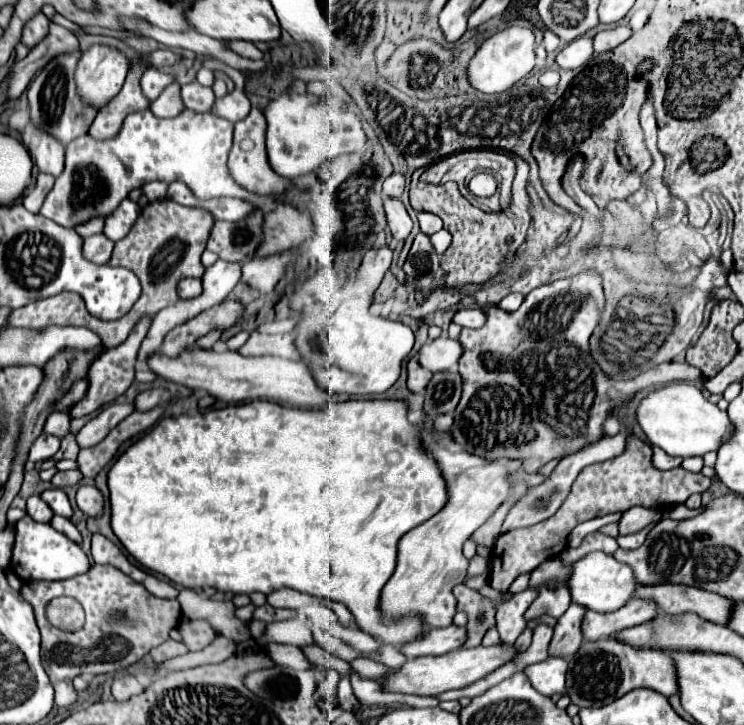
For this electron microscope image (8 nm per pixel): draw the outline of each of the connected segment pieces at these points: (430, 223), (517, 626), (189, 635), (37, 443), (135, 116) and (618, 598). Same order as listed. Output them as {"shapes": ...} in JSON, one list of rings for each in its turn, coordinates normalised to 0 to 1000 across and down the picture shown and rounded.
{"shapes":[[[[563,294],[560,299],[563,299],[566,319],[569,319],[571,324],[582,324],[582,321],[587,321],[587,319],[595,313],[593,302],[590,302],[587,297],[582,297],[582,294]]],[[[652,807],[644,812],[644,818],[652,821],[652,826],[663,826],[668,832],[668,870],[673,876],[673,884],[676,887],[692,887],[692,881],[708,865],[703,846],[708,843],[708,837],[722,823],[722,815],[706,812],[703,818],[679,821],[676,815],[668,818],[663,810]]],[[[249,854],[243,859],[241,870],[243,870],[246,887],[251,890],[254,898],[276,895],[292,879],[292,873],[286,870],[284,862],[278,862],[278,857],[257,857],[257,854]]],[[[52,600],[52,603],[44,608],[42,619],[39,619],[39,636],[50,639],[50,636],[69,633],[77,622],[79,622],[79,603]]],[[[200,150],[176,156],[160,181],[160,189],[128,194],[120,186],[112,186],[90,200],[87,236],[74,247],[52,294],[85,313],[103,313],[128,299],[149,297],[181,258],[187,261],[208,247],[224,252],[246,250],[265,274],[316,272],[337,280],[343,288],[364,291],[372,277],[370,269],[345,269],[313,252],[305,230],[310,194],[313,170],[286,156],[259,156],[246,150],[235,164],[211,164]]],[[[800,760],[784,768],[781,774],[770,777],[765,812],[767,812],[770,832],[778,832],[794,843],[816,846],[816,843],[829,843],[840,832],[845,832],[845,826],[851,823],[851,815],[856,815],[856,799],[851,793],[851,785],[843,777],[829,774],[824,766]]]]}

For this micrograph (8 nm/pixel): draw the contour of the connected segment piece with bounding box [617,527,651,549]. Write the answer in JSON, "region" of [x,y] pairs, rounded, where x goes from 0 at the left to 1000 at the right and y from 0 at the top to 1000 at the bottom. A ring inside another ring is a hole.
{"region":[[[875,727],[864,730],[864,732],[853,735],[853,738],[843,738],[843,741],[832,738],[832,741],[829,741],[829,749],[832,749],[832,754],[837,754],[837,757],[856,757],[859,752],[864,752],[864,746],[867,746],[867,741],[870,741],[872,732],[875,732]]]}

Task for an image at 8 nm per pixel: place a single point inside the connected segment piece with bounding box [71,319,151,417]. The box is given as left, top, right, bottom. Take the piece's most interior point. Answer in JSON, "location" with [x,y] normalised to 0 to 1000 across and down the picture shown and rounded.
{"location":[148,517]}

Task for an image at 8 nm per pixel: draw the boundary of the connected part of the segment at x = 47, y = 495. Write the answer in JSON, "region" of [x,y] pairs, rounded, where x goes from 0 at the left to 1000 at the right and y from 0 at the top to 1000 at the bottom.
{"region":[[[63,674],[63,677],[55,680],[55,688],[71,702],[71,708],[85,710],[85,713],[95,713],[98,710],[95,694],[93,694],[90,683],[82,674]]]}

